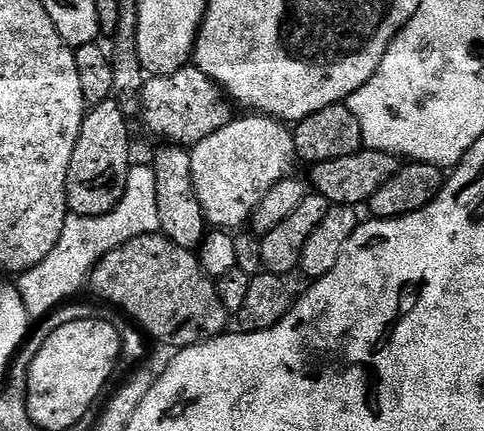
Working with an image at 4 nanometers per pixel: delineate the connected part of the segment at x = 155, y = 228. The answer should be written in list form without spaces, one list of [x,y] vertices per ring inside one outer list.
[[[130,166],[124,195],[116,209],[99,217],[83,217],[72,213],[67,215],[63,232],[51,253],[39,265],[18,276],[17,288],[30,318],[42,318],[76,296],[73,294],[81,287],[84,288],[96,263],[119,245],[126,244],[135,237],[159,232],[159,207],[156,204],[155,173],[152,166]]]

